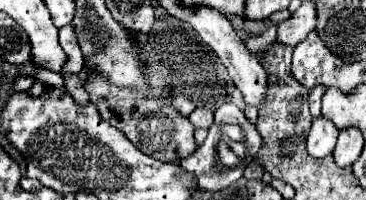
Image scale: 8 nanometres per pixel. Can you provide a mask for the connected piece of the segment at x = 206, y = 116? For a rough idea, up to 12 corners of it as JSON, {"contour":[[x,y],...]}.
{"contour":[[199,106],[189,114],[195,128],[209,130],[213,112]]}

